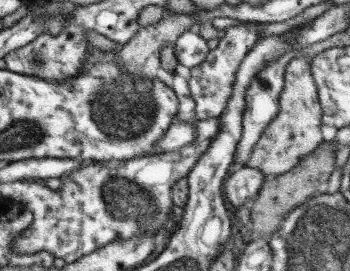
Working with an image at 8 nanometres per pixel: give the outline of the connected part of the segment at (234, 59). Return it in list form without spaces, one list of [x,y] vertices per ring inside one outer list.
[[[253,26],[227,28],[225,36],[219,40],[217,48],[209,50],[207,60],[203,60],[201,66],[189,70],[187,82],[189,82],[191,98],[195,100],[195,120],[197,122],[223,114],[223,110],[233,94],[233,84],[235,84],[235,74],[239,70],[239,64],[243,62],[247,52],[251,52],[251,48],[255,46],[255,38],[257,38],[257,32],[253,30]]]

